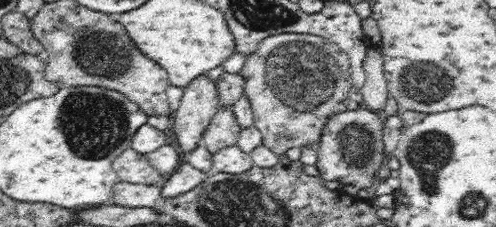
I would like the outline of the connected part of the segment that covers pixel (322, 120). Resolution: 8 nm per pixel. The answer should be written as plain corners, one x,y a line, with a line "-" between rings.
282,32
276,35
270,35
270,37
266,37
266,39
262,39
256,51
245,57
245,64
240,72
240,74
242,74
242,78
244,78
243,95
244,98
248,99
248,102
250,102
250,107
252,108
252,113
254,114
254,126
256,126
262,134
262,145
266,146
270,149
270,151
280,157
285,155
285,153
292,148
316,148
319,145
319,141
321,140
321,135
327,121
332,118
334,114
348,109
348,103
350,103
351,100
350,90
353,86
353,83
351,82
351,70
350,56
325,38
311,34

